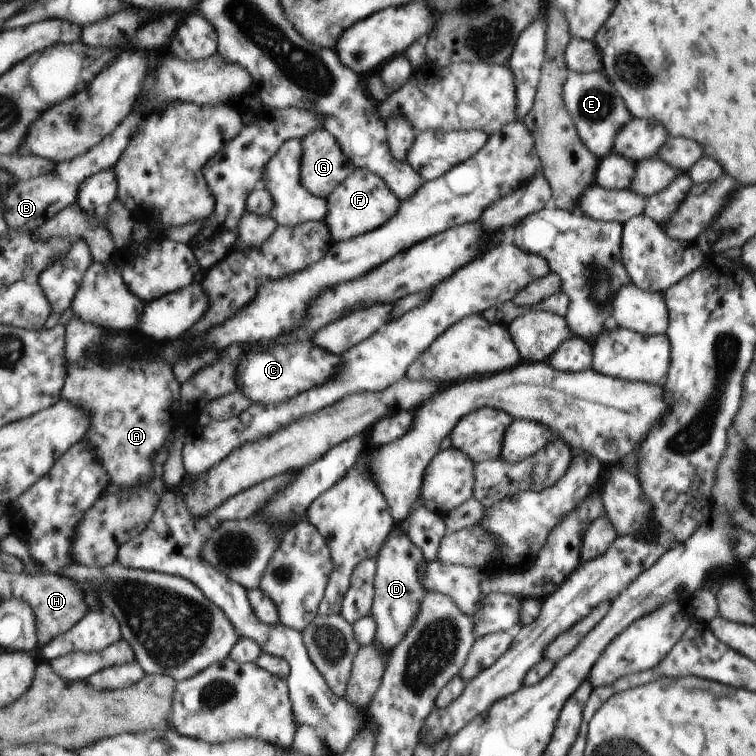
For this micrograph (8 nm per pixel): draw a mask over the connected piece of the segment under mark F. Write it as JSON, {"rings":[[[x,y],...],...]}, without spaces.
{"rings":[[[355,169],[353,174],[340,182],[328,200],[328,215],[325,220],[332,230],[335,241],[359,237],[385,224],[397,214],[399,201],[380,175],[365,169]]]}

